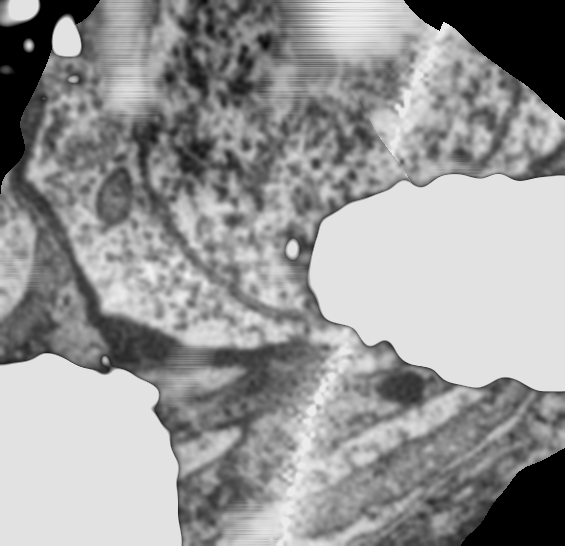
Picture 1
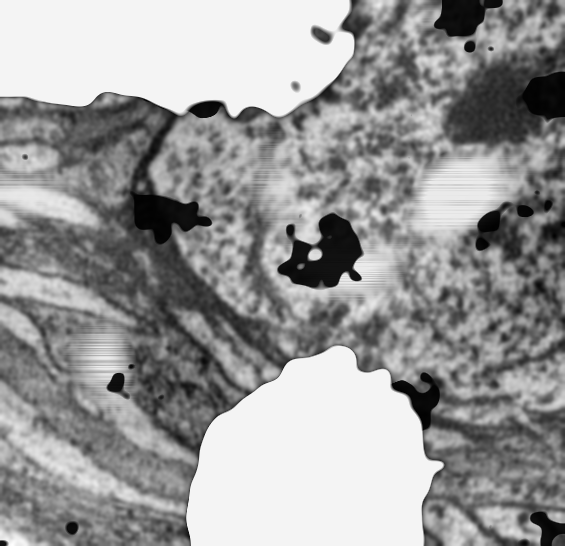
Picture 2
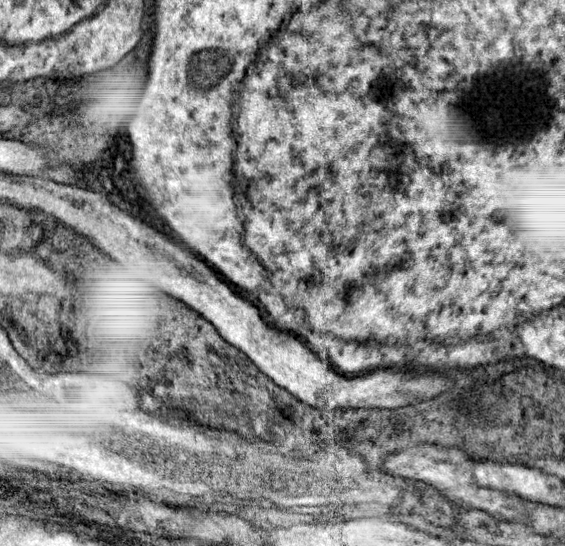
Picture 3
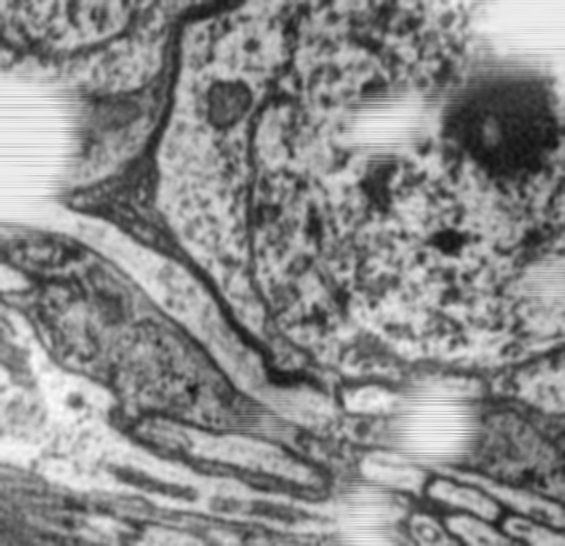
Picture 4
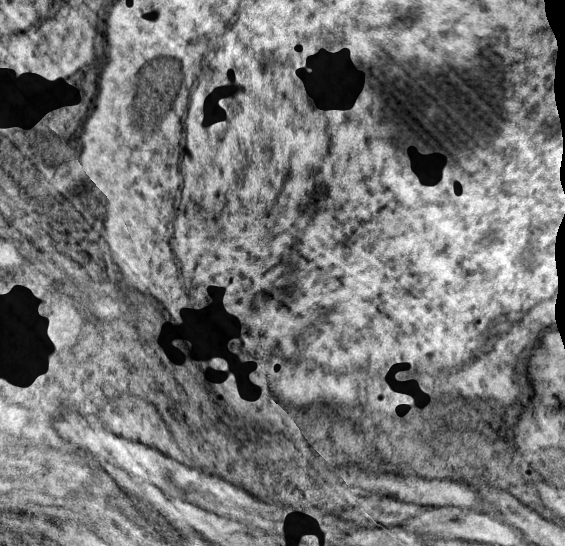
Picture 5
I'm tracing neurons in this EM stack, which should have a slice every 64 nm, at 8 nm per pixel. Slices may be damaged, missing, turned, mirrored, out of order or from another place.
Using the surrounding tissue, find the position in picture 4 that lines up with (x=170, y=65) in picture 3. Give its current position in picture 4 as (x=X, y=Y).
(x=196, y=96)

